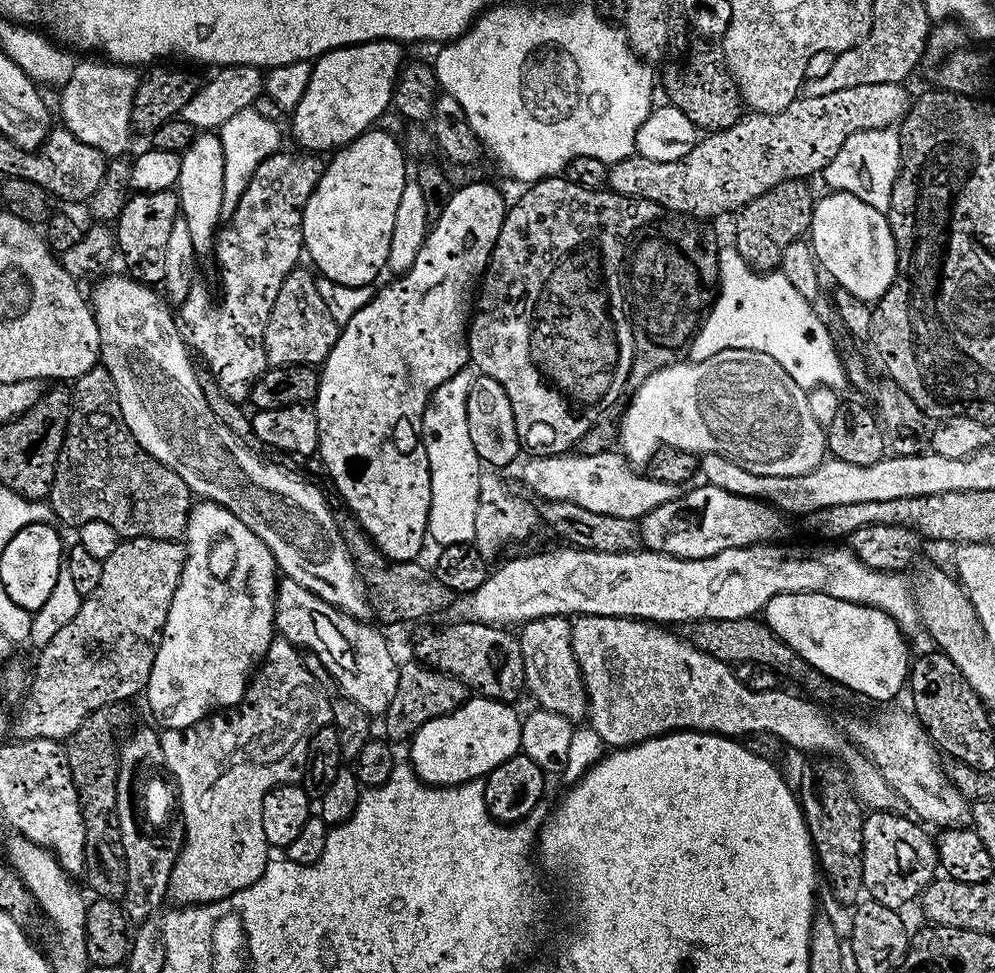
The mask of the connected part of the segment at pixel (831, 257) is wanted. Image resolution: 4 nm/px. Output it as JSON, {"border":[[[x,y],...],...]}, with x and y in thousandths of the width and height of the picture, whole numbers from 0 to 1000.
{"border":[[[833,196],[819,207],[814,250],[825,276],[862,306],[879,310],[901,289],[901,254],[892,223],[853,197]]]}

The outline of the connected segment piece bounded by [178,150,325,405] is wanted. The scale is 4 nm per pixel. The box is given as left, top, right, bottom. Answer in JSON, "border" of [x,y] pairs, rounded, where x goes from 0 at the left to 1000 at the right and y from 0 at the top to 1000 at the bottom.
{"border":[[[279,154],[258,171],[243,203],[239,203],[239,212],[217,239],[215,264],[221,274],[221,309],[213,312],[212,302],[201,290],[197,290],[190,304],[179,314],[179,336],[185,353],[194,363],[201,362],[202,368],[209,373],[206,374],[208,381],[219,393],[219,401],[241,416],[249,411],[255,393],[271,376],[265,355],[267,331],[271,327],[271,319],[275,319],[275,306],[279,306],[283,290],[287,290],[294,275],[303,270],[306,259],[306,213],[326,178],[327,165],[321,159],[305,154],[285,155]]]}

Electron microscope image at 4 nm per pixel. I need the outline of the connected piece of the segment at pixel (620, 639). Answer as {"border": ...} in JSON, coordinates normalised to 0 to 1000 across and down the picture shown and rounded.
{"border":[[[581,633],[578,634],[574,638],[574,651],[575,651],[575,670],[576,670],[576,675],[579,677],[580,683],[583,687],[583,695],[585,699],[587,700],[587,707],[588,707],[588,713],[591,715],[591,733],[590,733],[590,743],[595,747],[595,749],[598,750],[598,752],[601,754],[601,758],[605,758],[605,763],[615,771],[618,771],[620,769],[636,769],[637,766],[639,765],[644,765],[645,763],[649,763],[650,761],[656,761],[658,756],[667,756],[671,752],[718,752],[720,753],[721,756],[730,756],[733,758],[752,758],[748,756],[752,756],[755,754],[755,752],[769,752],[770,755],[772,756],[781,756],[782,760],[785,761],[786,764],[788,765],[793,765],[794,768],[796,769],[801,769],[802,772],[804,773],[816,773],[812,775],[819,775],[821,778],[824,779],[839,779],[843,784],[846,786],[847,790],[849,793],[852,795],[852,801],[856,803],[856,810],[860,814],[860,819],[864,822],[864,825],[871,828],[873,831],[876,832],[896,832],[902,829],[901,826],[903,826],[903,819],[899,814],[897,814],[896,809],[892,807],[890,804],[890,800],[886,800],[886,795],[882,791],[882,787],[878,787],[878,783],[876,781],[873,781],[871,777],[868,776],[867,773],[864,772],[863,769],[860,768],[859,765],[853,763],[847,751],[843,747],[840,748],[838,745],[835,744],[834,741],[832,741],[832,736],[830,733],[831,731],[825,730],[825,727],[821,724],[818,723],[815,718],[809,717],[807,714],[804,715],[799,715],[798,712],[796,711],[786,711],[783,706],[778,707],[776,709],[770,709],[769,711],[759,711],[754,707],[754,705],[751,702],[748,702],[744,700],[738,693],[737,688],[733,686],[733,683],[729,682],[728,679],[723,678],[722,676],[718,676],[714,672],[710,672],[706,668],[702,668],[698,664],[694,662],[690,657],[687,658],[683,654],[678,654],[677,651],[678,649],[672,647],[670,644],[667,643],[660,643],[650,637],[636,637],[632,634],[629,633]]]}

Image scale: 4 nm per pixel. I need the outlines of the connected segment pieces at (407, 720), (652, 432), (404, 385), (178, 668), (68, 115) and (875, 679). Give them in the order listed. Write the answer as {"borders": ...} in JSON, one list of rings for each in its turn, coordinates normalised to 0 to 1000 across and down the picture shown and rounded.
{"borders":[[[[421,680],[413,681],[401,683],[402,692],[396,717],[392,717],[392,726],[384,733],[387,752],[385,755],[394,763],[413,762],[415,754],[428,746],[428,742],[460,730],[472,715],[472,708],[460,701],[460,697],[456,697],[451,691],[441,691]]],[[[726,360],[715,366],[714,369],[701,374],[684,372],[677,376],[669,376],[665,380],[661,380],[653,388],[649,388],[649,393],[645,393],[645,397],[638,400],[636,407],[639,408],[632,413],[631,420],[627,423],[627,433],[624,431],[621,436],[622,464],[627,472],[636,479],[650,478],[658,469],[660,462],[668,458],[696,467],[710,465],[726,467],[730,471],[742,475],[742,479],[754,483],[758,487],[782,487],[783,489],[810,487],[814,483],[818,483],[823,477],[827,477],[830,472],[830,466],[832,465],[830,440],[829,437],[820,433],[818,425],[814,425],[812,403],[806,397],[802,397],[802,393],[798,393],[798,388],[794,388],[794,384],[790,384],[790,380],[786,380],[786,376],[782,376],[782,372],[778,372],[778,368],[774,368],[774,364],[766,364],[762,360]]],[[[466,189],[455,196],[443,223],[430,235],[428,249],[424,249],[424,257],[420,257],[420,265],[416,265],[416,273],[412,277],[401,281],[394,289],[379,302],[375,308],[370,308],[350,330],[345,330],[342,345],[336,351],[332,364],[321,379],[322,396],[318,402],[316,422],[320,434],[320,450],[322,459],[320,472],[325,484],[330,485],[334,492],[333,501],[341,506],[347,519],[358,529],[358,535],[366,543],[368,549],[384,569],[394,576],[417,577],[418,571],[426,563],[426,555],[430,551],[430,529],[434,519],[434,505],[432,504],[432,471],[428,471],[426,457],[426,422],[430,419],[430,412],[438,404],[438,399],[444,397],[456,384],[460,384],[471,373],[470,369],[470,339],[472,326],[476,321],[476,305],[480,300],[480,293],[486,283],[486,275],[490,271],[492,261],[496,257],[496,249],[501,245],[501,236],[505,236],[505,228],[509,217],[507,201],[494,189]]],[[[214,514],[194,517],[189,528],[183,594],[171,619],[167,643],[161,663],[157,665],[155,684],[151,689],[147,708],[149,728],[162,749],[186,748],[214,730],[229,730],[241,723],[249,707],[250,692],[265,677],[275,657],[278,599],[277,575],[245,536],[239,536],[231,524]]],[[[84,60],[72,70],[72,75],[67,84],[59,91],[60,95],[60,119],[63,131],[74,138],[86,148],[98,154],[106,162],[121,160],[129,152],[129,143],[135,140],[133,126],[131,125],[131,113],[135,105],[135,97],[139,85],[138,71],[128,66],[114,66],[108,60]]],[[[803,608],[802,610],[782,610],[774,615],[769,623],[766,636],[772,646],[790,664],[797,666],[804,675],[814,684],[818,684],[826,693],[850,705],[858,713],[864,711],[876,719],[892,719],[906,710],[910,710],[915,690],[915,673],[910,651],[886,627],[874,624],[873,621],[859,621],[850,619],[846,615],[834,615],[834,610],[821,608]]]]}

